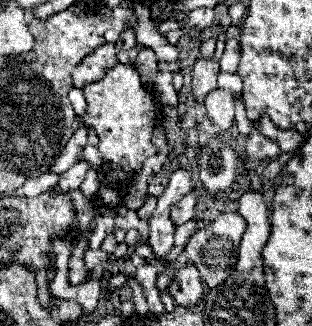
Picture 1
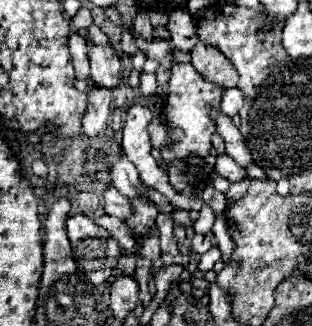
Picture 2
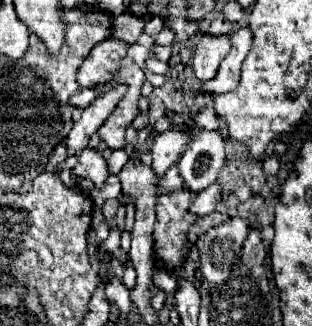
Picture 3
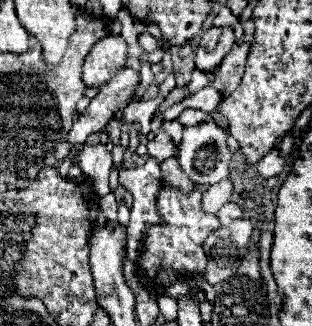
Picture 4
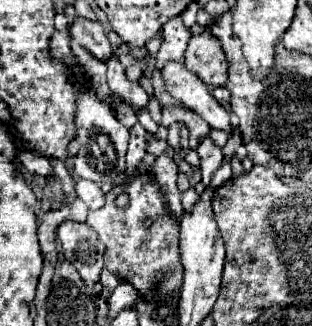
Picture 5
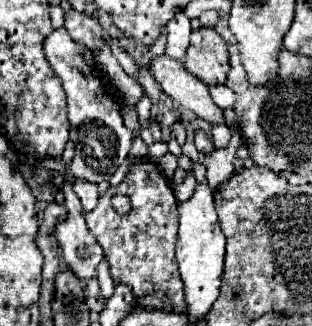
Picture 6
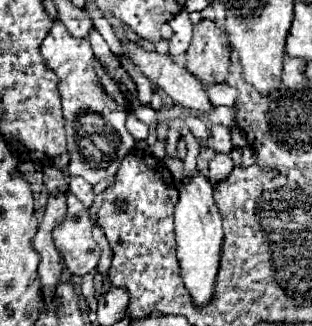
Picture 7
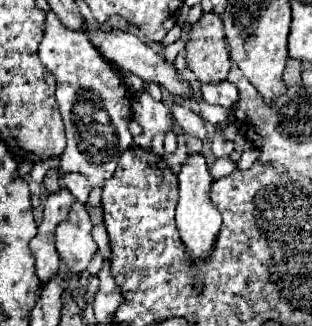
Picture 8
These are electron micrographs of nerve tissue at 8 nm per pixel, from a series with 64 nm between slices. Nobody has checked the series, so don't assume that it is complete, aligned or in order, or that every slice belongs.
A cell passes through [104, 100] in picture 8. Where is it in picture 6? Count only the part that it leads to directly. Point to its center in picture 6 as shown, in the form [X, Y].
[96, 121]

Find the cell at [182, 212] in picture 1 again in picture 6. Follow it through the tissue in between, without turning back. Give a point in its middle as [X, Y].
[89, 195]

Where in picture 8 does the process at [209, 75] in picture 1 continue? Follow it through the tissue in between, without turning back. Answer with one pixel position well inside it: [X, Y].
[62, 3]

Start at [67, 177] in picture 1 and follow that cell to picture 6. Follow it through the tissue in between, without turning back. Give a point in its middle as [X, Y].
[204, 144]

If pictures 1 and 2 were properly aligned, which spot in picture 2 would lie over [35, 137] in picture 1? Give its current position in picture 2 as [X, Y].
[276, 137]

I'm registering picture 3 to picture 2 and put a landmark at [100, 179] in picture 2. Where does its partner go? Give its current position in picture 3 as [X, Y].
[211, 179]

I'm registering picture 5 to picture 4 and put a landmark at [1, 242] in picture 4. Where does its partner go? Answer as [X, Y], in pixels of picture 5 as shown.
[310, 242]

